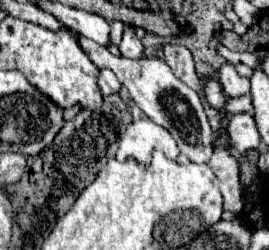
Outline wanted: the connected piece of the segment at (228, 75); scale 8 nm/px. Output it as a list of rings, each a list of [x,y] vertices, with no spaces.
[[[223,63],[219,67],[219,81],[221,81],[225,93],[231,97],[241,97],[241,95],[249,93],[249,79],[239,77],[231,63]]]

